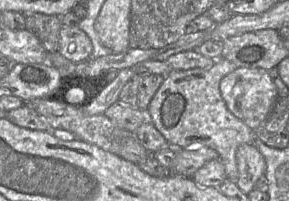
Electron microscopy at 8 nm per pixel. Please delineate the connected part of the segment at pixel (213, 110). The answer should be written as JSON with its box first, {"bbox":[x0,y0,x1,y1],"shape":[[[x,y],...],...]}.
{"bbox":[147,58,255,181],"shape":[[[224,58],[216,59],[211,68],[194,68],[190,70],[172,70],[166,76],[147,109],[149,121],[165,137],[171,146],[193,148],[208,146],[217,151],[219,160],[225,167],[227,178],[236,181],[239,176],[236,152],[243,144],[254,144],[255,131],[230,112],[220,93],[220,81],[233,72],[237,66]]]}

